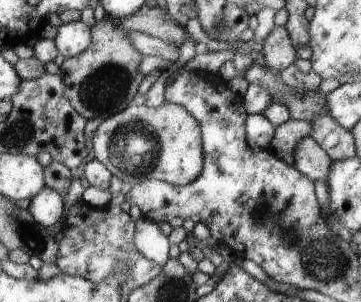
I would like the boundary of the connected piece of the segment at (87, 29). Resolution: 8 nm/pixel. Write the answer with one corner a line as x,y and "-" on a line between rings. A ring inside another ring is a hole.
82,21
63,24
56,30
53,40
64,59
78,56
93,43
92,28

